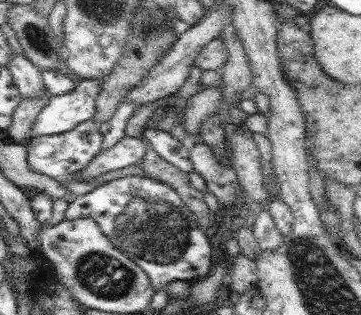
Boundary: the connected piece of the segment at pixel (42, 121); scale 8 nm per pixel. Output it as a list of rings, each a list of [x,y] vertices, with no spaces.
[[[84,79],[75,83],[72,92],[52,95],[32,125],[32,136],[61,134],[74,129],[81,121],[96,116],[95,99],[103,80]]]

